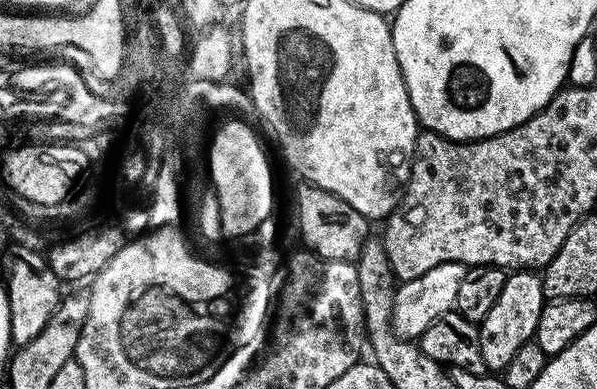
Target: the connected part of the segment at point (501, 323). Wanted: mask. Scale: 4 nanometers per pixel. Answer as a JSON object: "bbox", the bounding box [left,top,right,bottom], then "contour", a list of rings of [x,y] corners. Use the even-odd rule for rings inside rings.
{"bbox":[479,269,546,373],"contour":[[[519,269],[508,274],[504,287],[495,306],[479,325],[480,345],[486,370],[493,373],[502,372],[510,364],[520,346],[529,343],[535,336],[539,317],[546,303],[542,293],[540,274],[529,269]]]}

